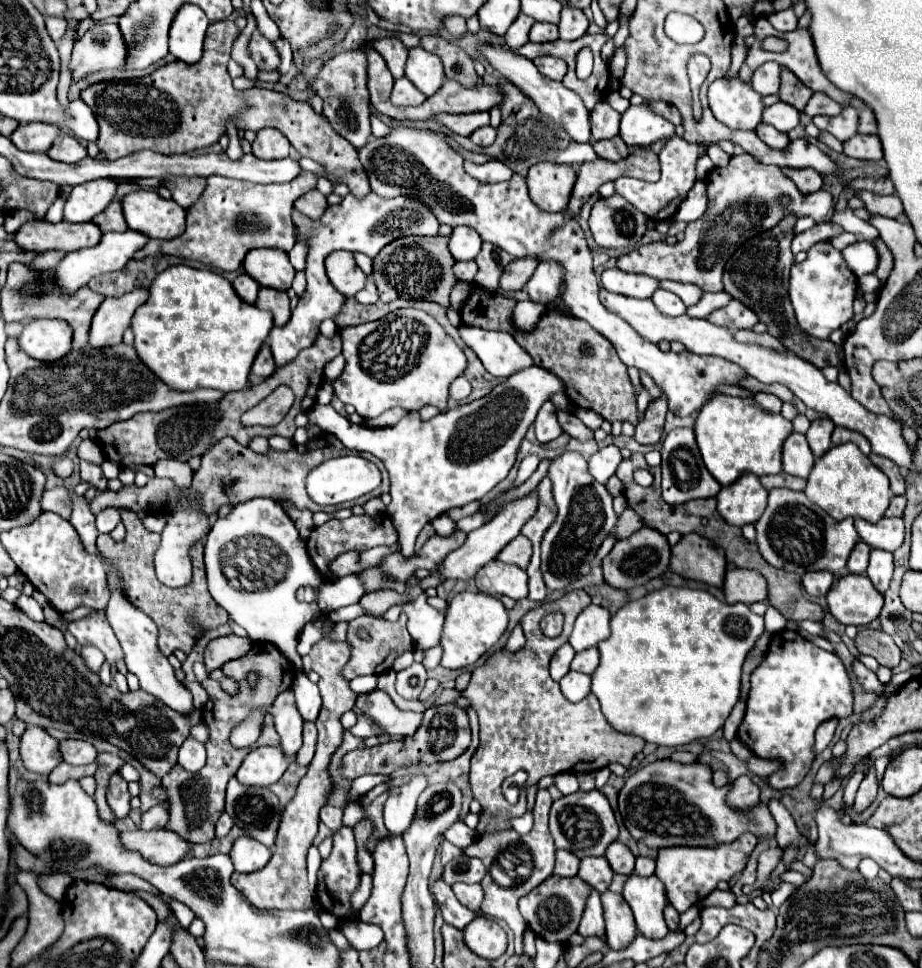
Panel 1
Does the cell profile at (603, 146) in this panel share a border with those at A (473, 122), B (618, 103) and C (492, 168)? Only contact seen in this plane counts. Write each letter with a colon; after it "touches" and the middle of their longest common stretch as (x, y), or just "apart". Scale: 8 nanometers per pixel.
A: apart
B: apart
C: apart

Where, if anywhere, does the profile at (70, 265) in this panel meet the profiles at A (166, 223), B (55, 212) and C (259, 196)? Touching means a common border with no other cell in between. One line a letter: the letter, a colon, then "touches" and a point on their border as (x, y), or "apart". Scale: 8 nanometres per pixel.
A: touches (140, 231)
B: apart
C: touches (141, 247)

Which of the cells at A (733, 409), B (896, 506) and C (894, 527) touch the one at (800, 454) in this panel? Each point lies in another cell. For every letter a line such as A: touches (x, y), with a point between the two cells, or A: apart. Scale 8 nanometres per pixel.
A: touches (781, 449)
B: apart
C: apart

